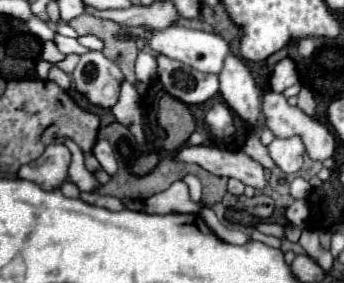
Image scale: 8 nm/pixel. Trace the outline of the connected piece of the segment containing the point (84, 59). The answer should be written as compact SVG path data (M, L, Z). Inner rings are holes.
M100 51L84 53L72 73L72 79L78 85L78 91L86 95L94 105L100 105L100 107L112 107L116 103L118 85L122 77L124 75L120 67ZM114 77L116 77L116 87L114 87Z

